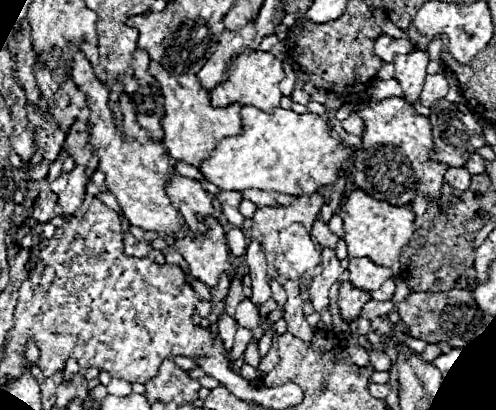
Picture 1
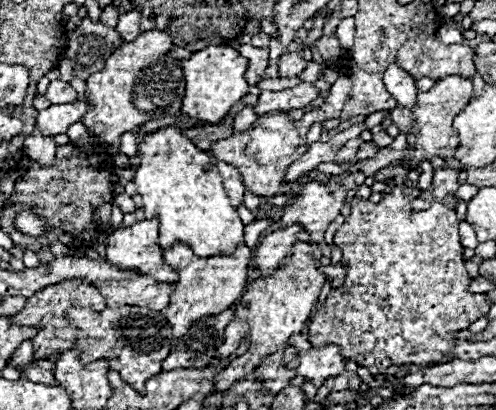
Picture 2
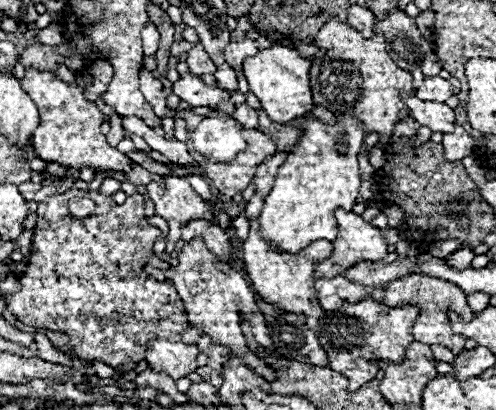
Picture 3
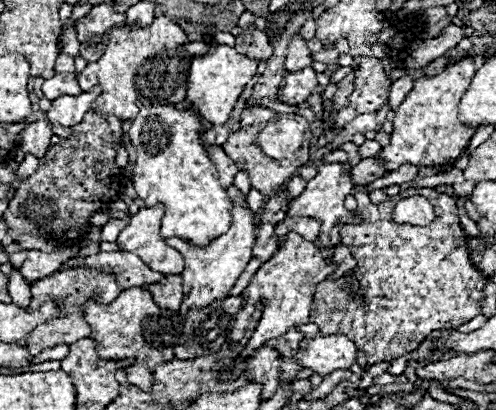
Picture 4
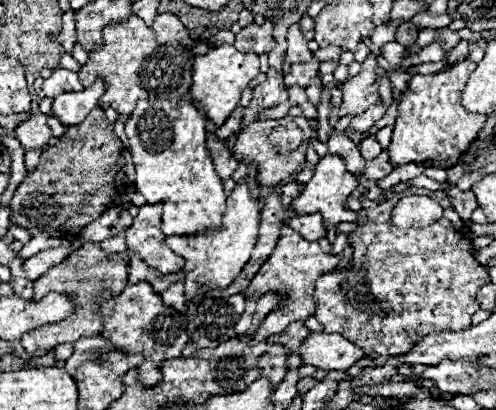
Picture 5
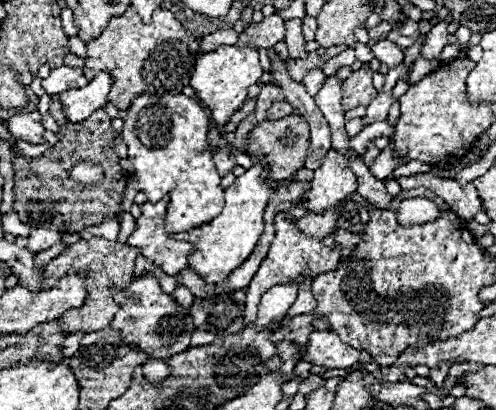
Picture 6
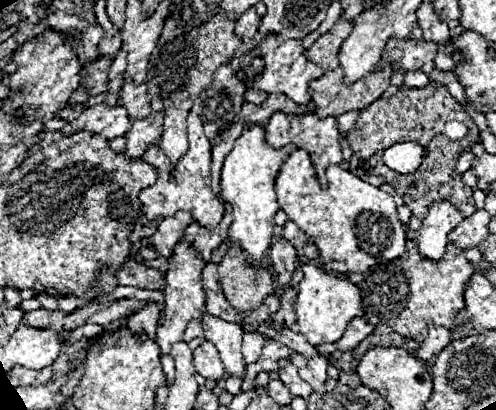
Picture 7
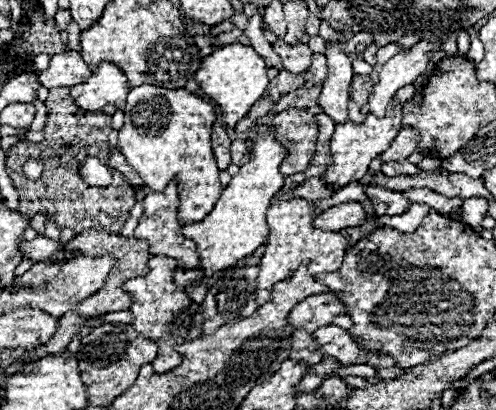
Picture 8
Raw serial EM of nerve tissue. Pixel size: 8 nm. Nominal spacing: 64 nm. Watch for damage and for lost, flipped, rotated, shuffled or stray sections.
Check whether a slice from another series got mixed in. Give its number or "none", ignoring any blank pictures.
none

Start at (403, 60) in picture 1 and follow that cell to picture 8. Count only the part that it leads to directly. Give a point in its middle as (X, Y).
(108, 85)

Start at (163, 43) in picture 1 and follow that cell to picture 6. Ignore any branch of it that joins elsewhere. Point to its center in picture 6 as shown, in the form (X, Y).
(152, 321)

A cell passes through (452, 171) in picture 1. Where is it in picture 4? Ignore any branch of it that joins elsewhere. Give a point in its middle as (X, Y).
(143, 14)

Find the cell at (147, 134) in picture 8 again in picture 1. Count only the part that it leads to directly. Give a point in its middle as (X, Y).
(284, 153)

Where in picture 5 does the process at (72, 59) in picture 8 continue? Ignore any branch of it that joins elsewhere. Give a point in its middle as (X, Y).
(62, 80)

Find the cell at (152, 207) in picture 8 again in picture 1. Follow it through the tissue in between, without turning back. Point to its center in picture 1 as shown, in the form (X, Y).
(253, 79)

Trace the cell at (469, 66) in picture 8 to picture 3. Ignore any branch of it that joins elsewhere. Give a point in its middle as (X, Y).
(68, 133)

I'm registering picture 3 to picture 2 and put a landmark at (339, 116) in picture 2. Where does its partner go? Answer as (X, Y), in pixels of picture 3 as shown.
(156, 116)

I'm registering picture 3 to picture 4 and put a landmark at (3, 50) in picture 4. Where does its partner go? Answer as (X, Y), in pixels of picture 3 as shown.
(492, 50)

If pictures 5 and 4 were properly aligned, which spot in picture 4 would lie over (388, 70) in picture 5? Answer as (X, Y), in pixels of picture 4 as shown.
(388, 70)

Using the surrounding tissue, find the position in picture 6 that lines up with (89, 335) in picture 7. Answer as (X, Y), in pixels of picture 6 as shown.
(450, 168)

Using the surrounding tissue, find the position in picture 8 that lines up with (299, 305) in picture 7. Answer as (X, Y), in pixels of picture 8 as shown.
(252, 93)

